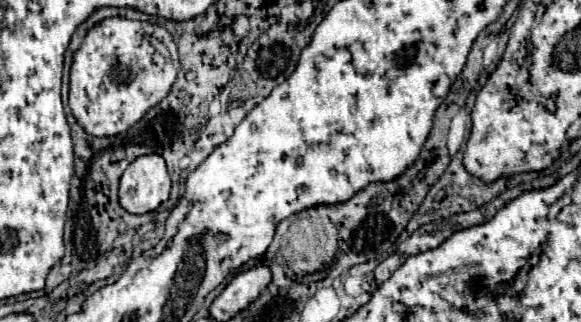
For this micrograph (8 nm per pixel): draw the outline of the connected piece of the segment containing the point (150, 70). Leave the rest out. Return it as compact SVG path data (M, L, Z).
M121 16L105 18L87 30L81 48L73 54L69 72L71 112L87 134L113 136L125 132L169 94L177 72L177 46L163 26Z

